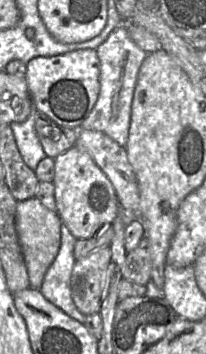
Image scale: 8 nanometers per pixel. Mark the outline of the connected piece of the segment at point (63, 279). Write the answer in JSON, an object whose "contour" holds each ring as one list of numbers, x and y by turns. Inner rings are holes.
{"contour":[[62,223,59,252,48,268,39,290,49,302,84,324,86,316,74,304,70,288,70,278,76,261,73,254,76,240,67,226]]}

